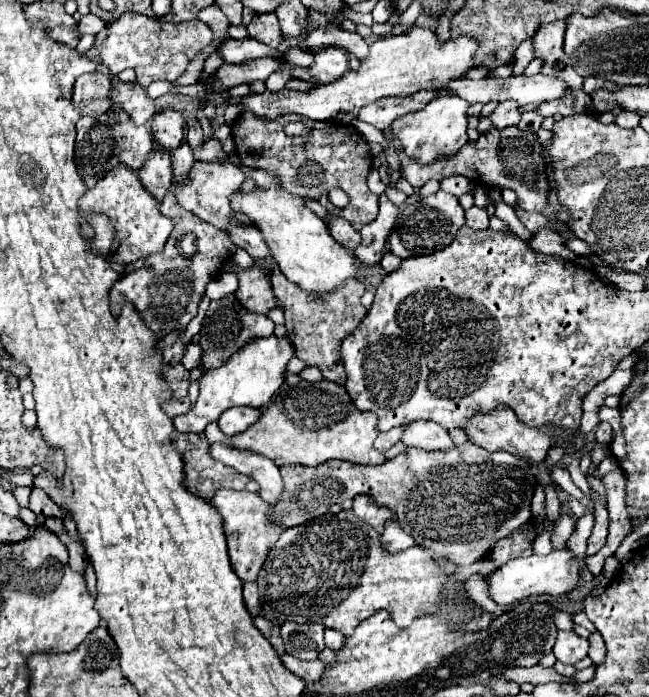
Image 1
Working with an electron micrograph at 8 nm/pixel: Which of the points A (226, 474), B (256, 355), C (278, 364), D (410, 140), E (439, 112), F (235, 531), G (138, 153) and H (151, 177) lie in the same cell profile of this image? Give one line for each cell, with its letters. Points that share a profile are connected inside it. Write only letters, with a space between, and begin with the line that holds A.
A
B C
D E
F
G
H

